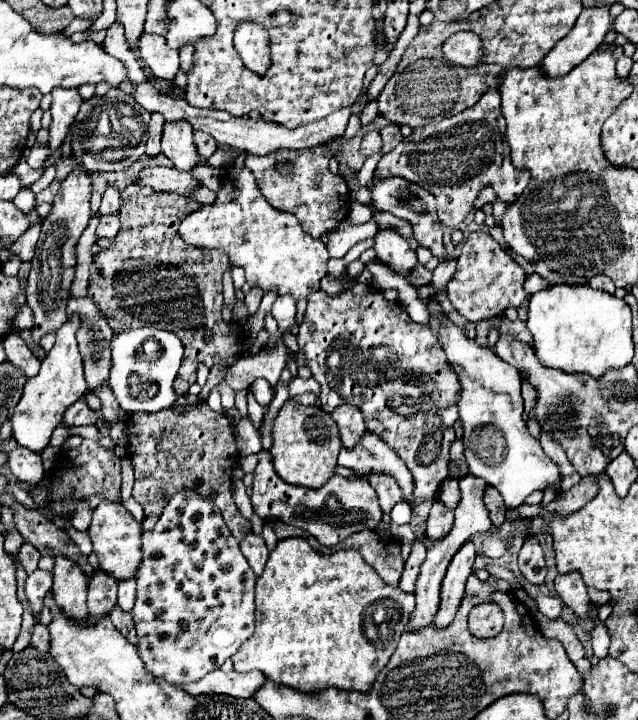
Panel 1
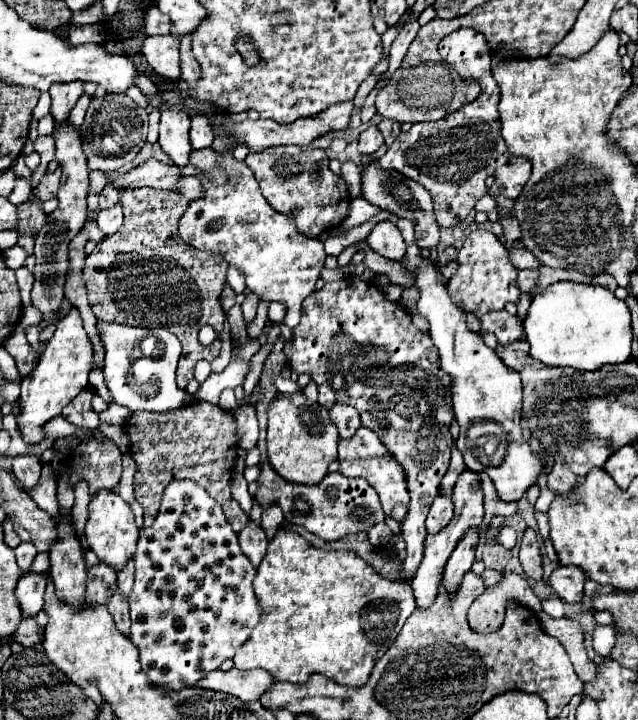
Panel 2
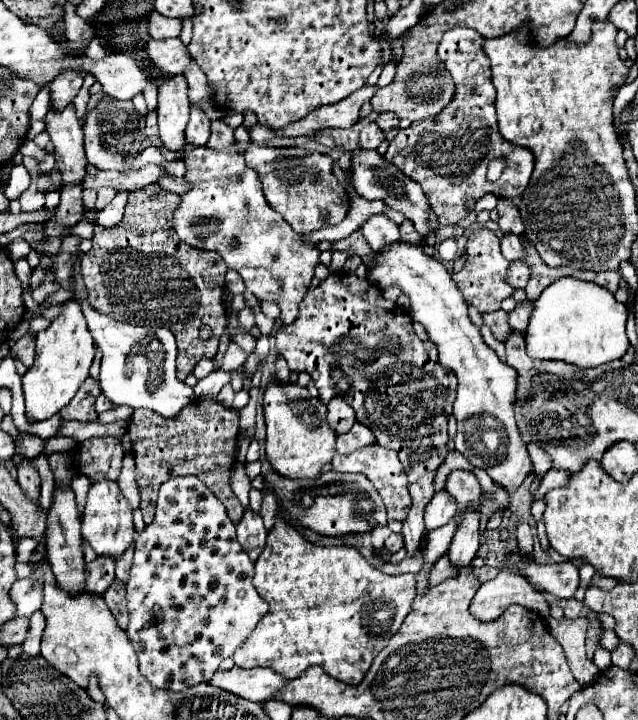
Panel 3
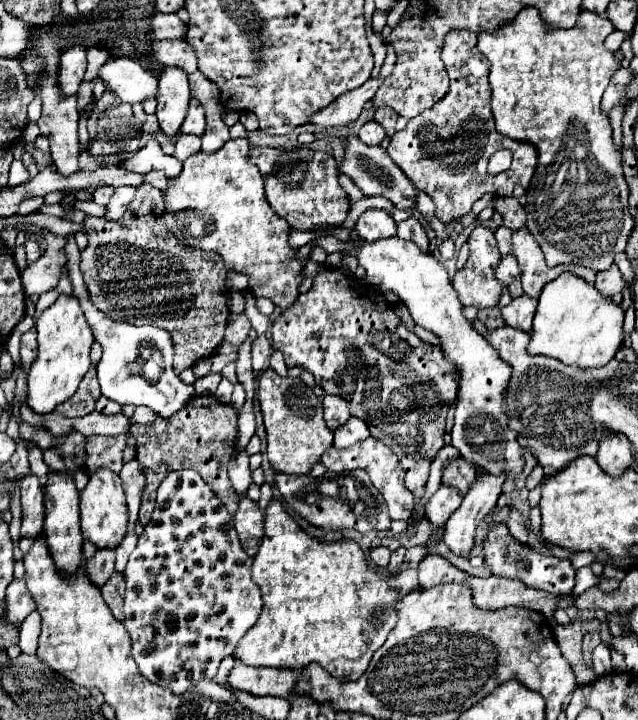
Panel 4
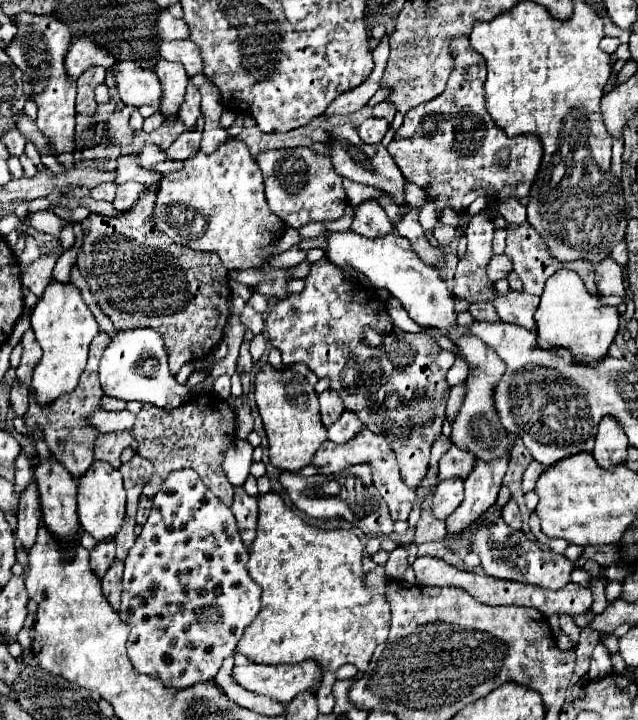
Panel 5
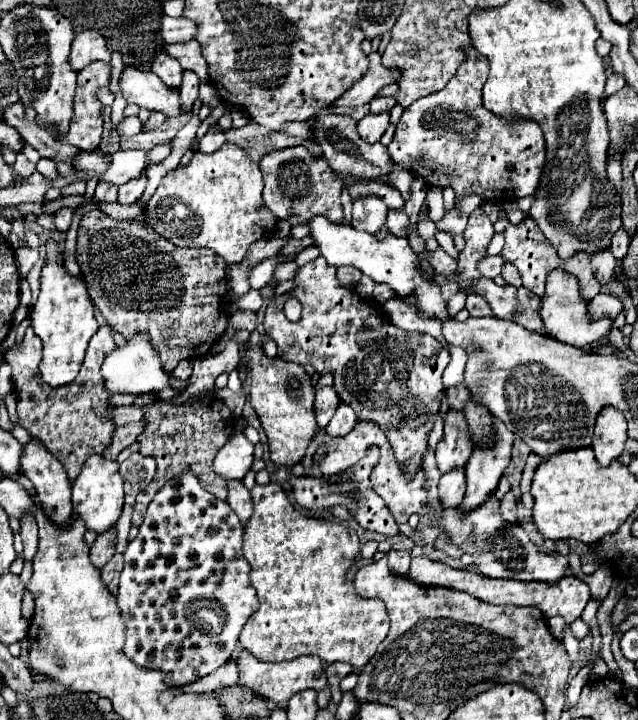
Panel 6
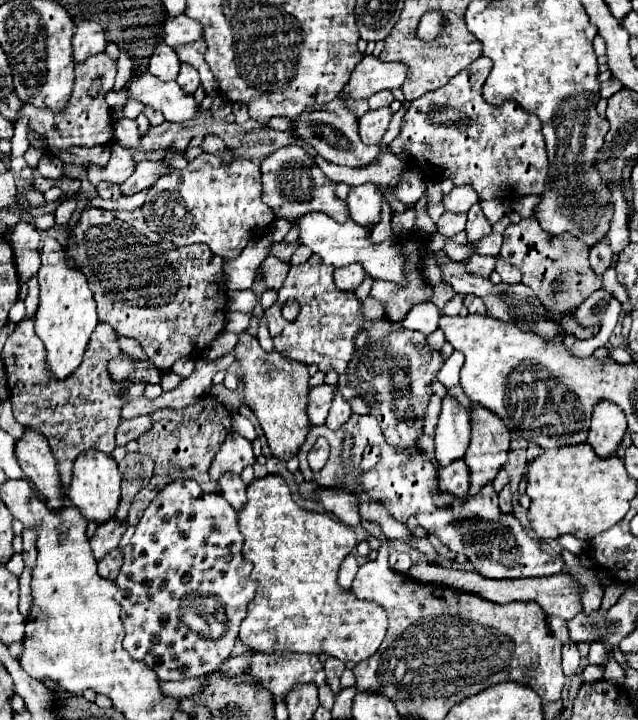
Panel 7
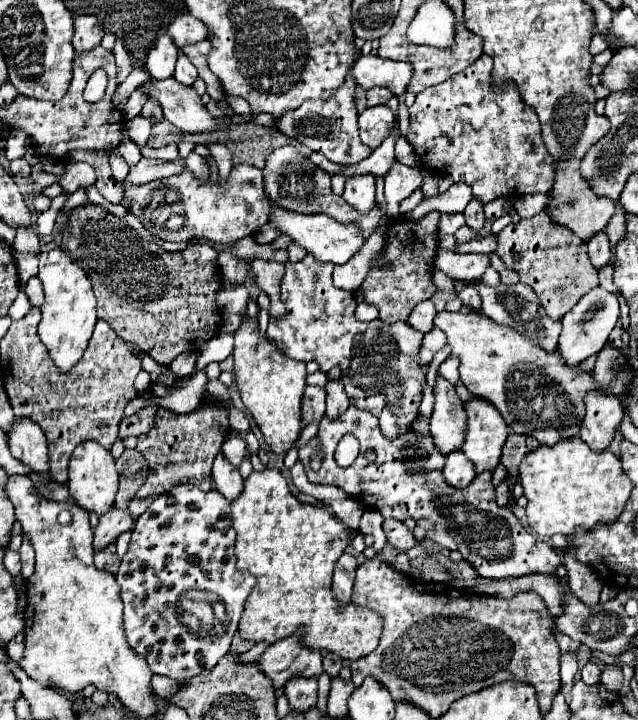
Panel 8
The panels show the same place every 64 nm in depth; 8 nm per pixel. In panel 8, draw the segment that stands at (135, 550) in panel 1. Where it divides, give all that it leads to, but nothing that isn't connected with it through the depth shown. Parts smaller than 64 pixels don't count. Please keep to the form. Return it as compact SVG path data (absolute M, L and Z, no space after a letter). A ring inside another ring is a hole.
M94 440L80 442L70 456L68 488L70 488L70 496L76 500L78 506L82 506L88 512L96 512L98 516L104 514L114 504L114 496L118 488L118 472L112 454L104 450L100 444L96 444Z

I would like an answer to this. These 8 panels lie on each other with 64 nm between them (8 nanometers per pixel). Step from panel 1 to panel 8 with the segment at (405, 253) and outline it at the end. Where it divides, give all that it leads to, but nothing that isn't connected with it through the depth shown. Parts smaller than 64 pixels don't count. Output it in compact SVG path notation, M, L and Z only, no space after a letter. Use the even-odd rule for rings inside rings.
M358 174L358 176L350 176L346 178L346 186L344 186L344 194L342 198L352 204L356 210L360 212L368 212L374 204L374 176L372 174Z

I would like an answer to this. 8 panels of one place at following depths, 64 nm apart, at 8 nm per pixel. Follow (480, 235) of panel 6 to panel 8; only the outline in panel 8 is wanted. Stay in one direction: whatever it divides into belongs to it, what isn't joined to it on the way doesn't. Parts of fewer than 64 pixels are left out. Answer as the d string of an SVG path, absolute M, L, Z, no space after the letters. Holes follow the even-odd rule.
M470 200L468 202L468 206L466 206L466 210L464 210L464 216L466 216L466 224L470 226L470 228L474 228L474 230L480 230L482 226L484 226L484 206L482 206L482 202L480 200Z

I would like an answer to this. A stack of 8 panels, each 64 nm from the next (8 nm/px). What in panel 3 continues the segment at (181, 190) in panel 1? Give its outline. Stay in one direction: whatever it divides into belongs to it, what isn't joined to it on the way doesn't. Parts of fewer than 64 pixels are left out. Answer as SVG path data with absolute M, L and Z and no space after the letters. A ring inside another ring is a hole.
M144 166L140 170L124 170L124 172L118 172L118 170L98 170L98 174L90 176L86 174L82 178L82 188L86 190L98 190L102 186L112 186L116 190L140 190L148 184L154 184L164 172L164 168L160 166Z

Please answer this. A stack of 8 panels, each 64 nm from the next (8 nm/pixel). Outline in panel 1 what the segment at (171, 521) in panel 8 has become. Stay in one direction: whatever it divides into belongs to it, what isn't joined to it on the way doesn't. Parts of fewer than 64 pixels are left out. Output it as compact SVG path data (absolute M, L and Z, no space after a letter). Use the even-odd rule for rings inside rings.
M184 488L170 496L154 530L142 534L142 562L136 572L138 588L132 620L138 636L138 652L146 670L168 684L182 686L200 680L232 658L254 632L254 584L256 574L238 548L220 510L206 496Z

